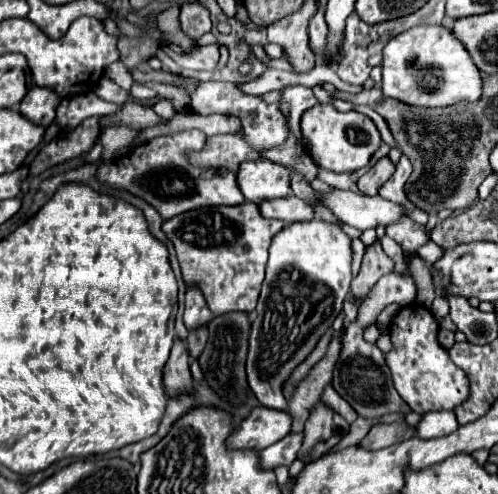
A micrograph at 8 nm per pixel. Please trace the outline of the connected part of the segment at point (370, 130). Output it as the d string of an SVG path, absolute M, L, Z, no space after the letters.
M316 104L314 108L306 110L300 126L314 162L330 172L354 172L364 168L382 142L376 124L368 116L354 110L338 112L332 104Z

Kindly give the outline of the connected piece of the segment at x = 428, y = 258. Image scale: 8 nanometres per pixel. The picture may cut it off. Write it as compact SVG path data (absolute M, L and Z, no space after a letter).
M430 240L430 242L426 242L424 246L418 248L418 256L420 256L428 266L432 266L432 264L442 256L442 248L438 248L438 246Z

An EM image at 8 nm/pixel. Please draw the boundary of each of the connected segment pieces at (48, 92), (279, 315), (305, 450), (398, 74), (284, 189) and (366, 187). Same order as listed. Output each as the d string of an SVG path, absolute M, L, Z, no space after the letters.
M32 86L24 100L20 102L20 112L40 126L50 126L56 118L56 108L60 104L60 96L52 88Z
M312 218L312 220L304 220L304 222L294 222L294 224L286 224L274 238L272 238L272 246L270 246L270 260L266 266L266 280L262 282L262 292L260 292L260 300L256 306L256 314L254 314L254 322L252 322L252 332L250 332L250 350L248 350L248 362L246 362L246 372L248 372L248 384L250 390L254 392L254 396L258 398L258 402L266 408L272 410L286 410L286 398L282 396L282 380L286 380L286 376L290 376L290 372L308 356L310 348L314 348L314 344L318 342L318 336L322 336L334 322L334 318L340 314L342 310L342 302L350 292L350 282L352 282L352 238L342 230L340 224L334 222L326 222L320 218Z
M318 402L314 412L310 412L310 418L304 424L302 430L304 438L296 458L300 458L304 464L322 458L346 436L348 426L350 424L344 418L340 418L336 412L332 412L322 402Z
M414 26L398 38L390 40L384 48L384 64L382 64L382 92L388 98L396 98L410 106L424 106L424 108L436 108L436 106L452 106L458 102L474 102L482 94L482 74L478 68L474 68L474 62L470 60L470 54L458 40L454 40L454 34L444 26Z
M258 158L240 164L236 182L248 202L284 198L290 194L290 170L272 160Z
M382 158L366 176L358 180L358 190L366 196L376 196L382 184L394 174L394 164L388 158Z

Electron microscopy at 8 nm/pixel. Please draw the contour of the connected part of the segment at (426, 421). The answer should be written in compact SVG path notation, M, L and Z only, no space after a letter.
M428 412L420 420L420 424L416 428L416 436L426 438L426 440L440 438L440 436L454 432L456 428L458 428L458 420L456 420L454 412Z

